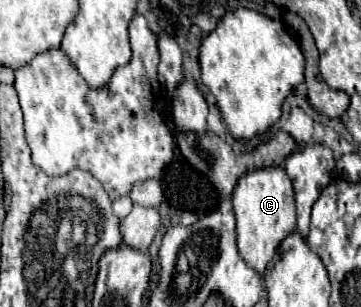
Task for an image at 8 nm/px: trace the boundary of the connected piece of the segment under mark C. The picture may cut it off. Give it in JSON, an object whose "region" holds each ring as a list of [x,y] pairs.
{"region":[[[275,165],[245,173],[233,191],[233,213],[237,219],[239,255],[249,267],[263,273],[281,239],[295,229],[295,191],[285,169]]]}

